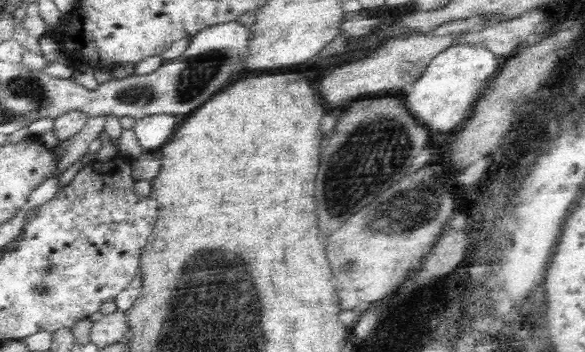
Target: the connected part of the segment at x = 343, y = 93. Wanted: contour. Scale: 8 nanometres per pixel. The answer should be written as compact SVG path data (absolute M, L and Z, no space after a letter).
M485 16L471 17L442 23L440 26L433 27L433 30L429 30L429 32L393 38L392 41L385 42L383 48L378 47L377 52L371 51L371 56L363 57L363 60L357 60L357 62L351 60L351 64L343 63L341 68L331 69L329 74L325 74L317 82L317 88L323 96L323 100L329 104L327 109L336 106L345 107L345 104L350 102L375 96L375 92L389 93L389 88L400 89L405 84L413 83L425 71L426 66L435 55L441 54L441 51L450 47L455 37L459 37L469 30L485 28L487 25L495 26L501 21L503 20Z

